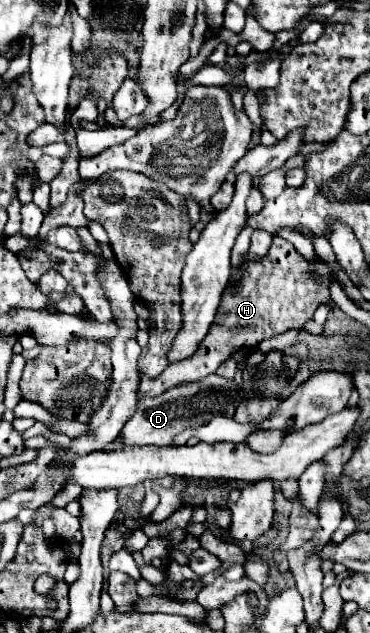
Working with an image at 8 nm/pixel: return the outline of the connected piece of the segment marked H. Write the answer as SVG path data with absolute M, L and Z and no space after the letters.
M276 236L268 256L258 262L246 262L238 288L226 290L224 300L218 308L216 324L212 324L196 354L188 360L182 360L180 364L170 364L156 380L142 378L138 396L158 396L168 388L178 386L180 382L198 382L208 374L214 374L216 368L242 346L258 346L264 338L270 338L274 334L304 330L306 322L312 320L318 306L302 306L302 292L298 292L298 258L300 254L296 252L296 248L284 238Z

